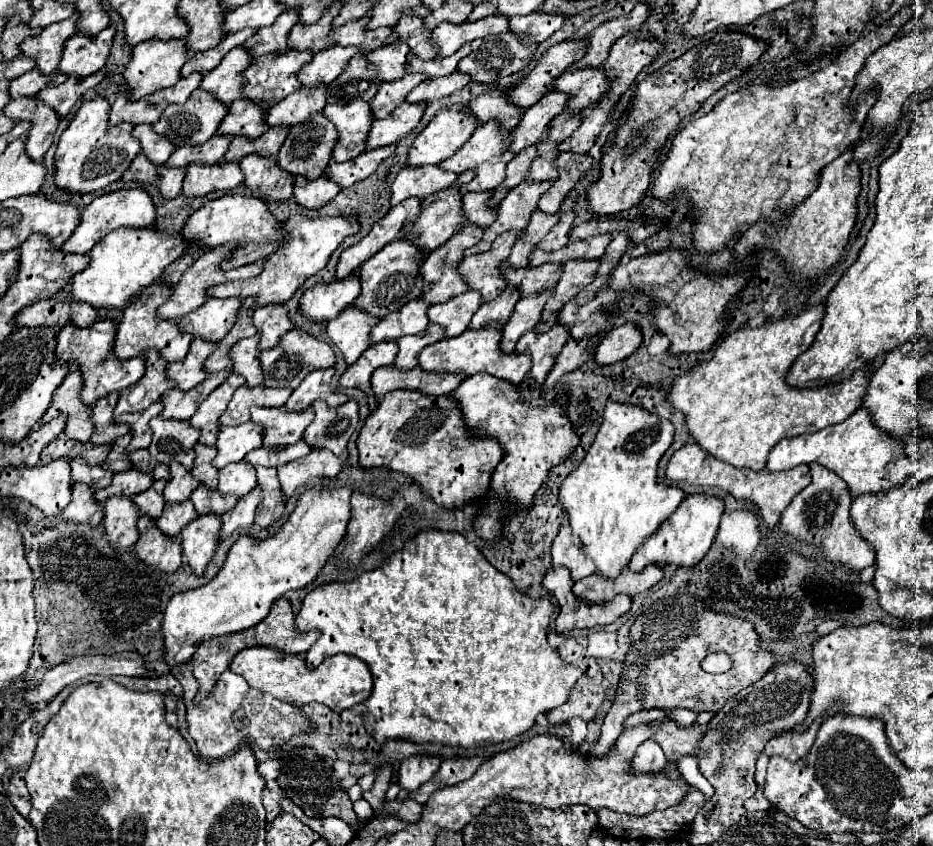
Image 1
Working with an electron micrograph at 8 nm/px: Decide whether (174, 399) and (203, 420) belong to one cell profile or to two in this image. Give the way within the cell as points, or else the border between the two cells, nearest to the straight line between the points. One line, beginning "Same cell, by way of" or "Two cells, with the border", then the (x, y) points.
Two cells, with the border (190, 420), (201, 406), (201, 403), (217, 387), (220, 387), (232, 376), (234, 372)

